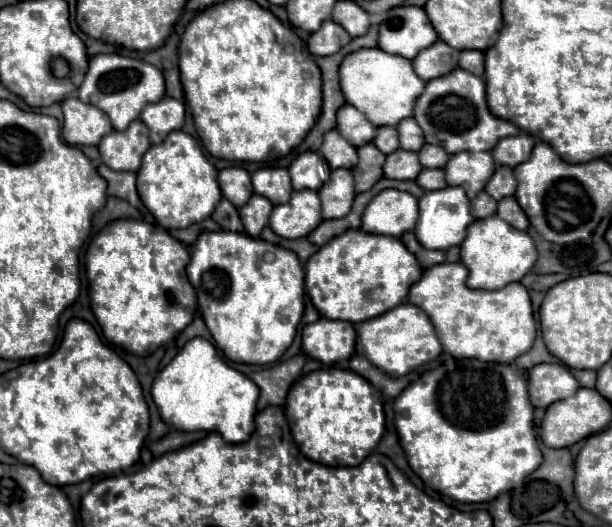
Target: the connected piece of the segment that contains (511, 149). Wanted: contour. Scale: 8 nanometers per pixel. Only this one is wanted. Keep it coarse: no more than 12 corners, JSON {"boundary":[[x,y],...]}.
{"boundary":[[520,133],[502,139],[492,155],[496,165],[528,161],[534,137]]}

